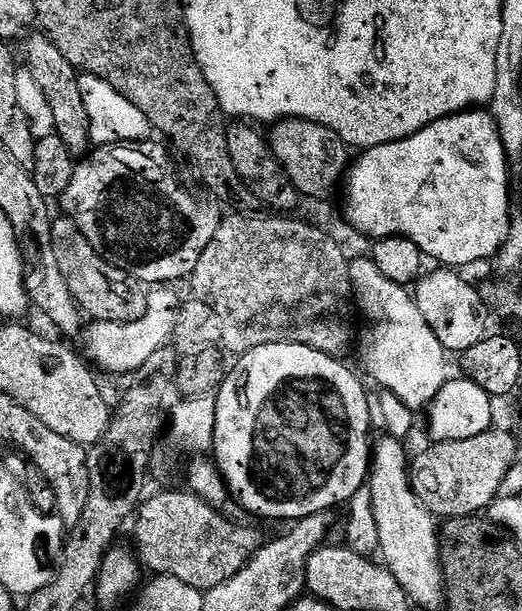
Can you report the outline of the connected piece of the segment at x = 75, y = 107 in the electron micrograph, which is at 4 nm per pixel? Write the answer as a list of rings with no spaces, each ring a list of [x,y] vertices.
[[[32,33],[23,40],[23,43],[23,66],[32,74],[38,89],[42,89],[42,97],[46,97],[50,105],[51,130],[62,139],[73,156],[88,155],[93,142],[90,137],[90,116],[86,114],[86,101],[82,101],[81,72],[76,71],[74,65],[66,61],[66,57],[62,57],[58,45],[54,45],[54,41],[50,41],[47,35]]]

